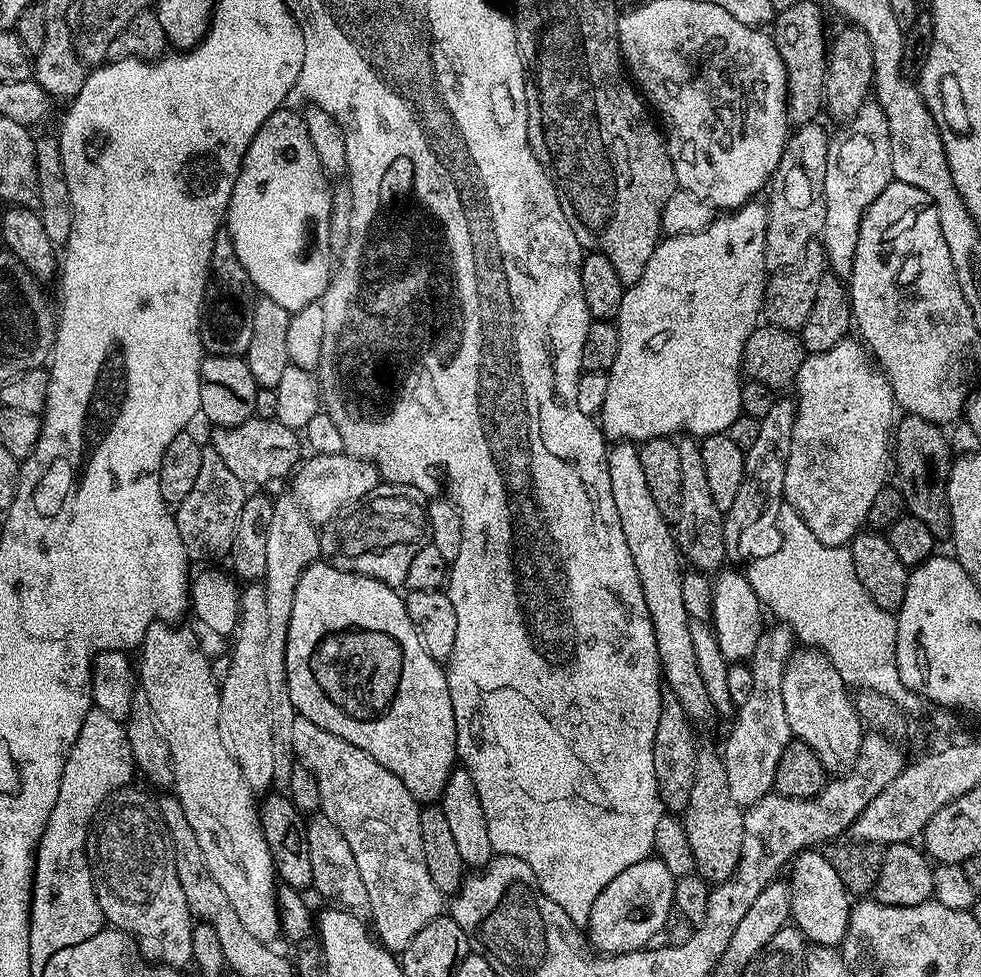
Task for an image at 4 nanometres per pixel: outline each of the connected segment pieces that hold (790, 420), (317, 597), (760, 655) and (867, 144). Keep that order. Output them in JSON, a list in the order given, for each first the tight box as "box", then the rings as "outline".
[{"box":[724,398,795,565],"outline":[[[777,398],[770,414],[759,420],[758,438],[754,441],[754,446],[745,451],[745,478],[742,486],[738,486],[738,498],[734,498],[734,506],[724,518],[724,554],[729,561],[736,563],[733,565],[743,565],[755,557],[770,554],[773,550],[776,519],[784,500],[784,475],[792,445],[795,417],[795,399]]]},{"box":[286,562,458,805],"outline":[[[327,562],[305,568],[302,578],[298,578],[294,607],[290,610],[286,682],[298,715],[310,718],[314,726],[322,726],[322,730],[330,730],[330,734],[338,734],[350,746],[370,754],[370,758],[398,777],[421,805],[439,801],[458,760],[448,673],[441,661],[426,654],[414,622],[410,622],[404,596],[397,589],[369,576],[338,570]]]},{"box":[722,622,794,810],"outline":[[[783,622],[773,625],[773,628],[772,625],[765,627],[758,638],[758,646],[754,646],[754,654],[750,658],[754,691],[746,703],[739,705],[737,712],[740,713],[728,732],[728,741],[722,747],[730,794],[734,794],[734,802],[738,802],[744,810],[773,791],[778,762],[786,746],[794,739],[790,722],[786,722],[786,706],[782,706],[782,674],[794,651],[794,633]]]},{"box":[822,102,894,278],"outline":[[[867,102],[854,114],[852,120],[847,121],[828,142],[826,154],[826,182],[824,183],[824,197],[826,198],[826,222],[822,233],[822,243],[826,264],[831,271],[841,278],[847,278],[852,272],[854,250],[858,250],[858,230],[864,217],[865,210],[872,205],[874,198],[886,190],[894,177],[892,174],[892,159],[890,158],[890,130],[886,122],[886,114],[875,102]]]}]

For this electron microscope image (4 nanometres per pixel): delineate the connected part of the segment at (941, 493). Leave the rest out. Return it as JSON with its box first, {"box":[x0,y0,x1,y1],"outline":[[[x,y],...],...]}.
{"box":[894,414,954,538],"outline":[[[907,414],[899,417],[894,428],[894,480],[906,498],[911,515],[922,518],[930,526],[930,534],[948,538],[952,534],[952,518],[948,501],[948,475],[954,463],[954,448],[944,437],[945,429],[926,418]]]}

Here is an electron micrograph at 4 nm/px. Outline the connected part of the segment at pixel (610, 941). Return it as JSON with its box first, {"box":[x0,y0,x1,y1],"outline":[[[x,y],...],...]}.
{"box":[586,858,677,954],"outline":[[[655,858],[626,866],[626,870],[598,894],[586,925],[587,943],[600,954],[639,952],[649,947],[655,941],[652,939],[665,931],[668,916],[674,911],[672,899],[676,882],[677,877],[672,875],[666,862]]]}

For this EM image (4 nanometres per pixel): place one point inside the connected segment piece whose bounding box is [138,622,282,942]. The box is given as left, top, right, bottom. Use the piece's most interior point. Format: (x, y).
(173, 673)

